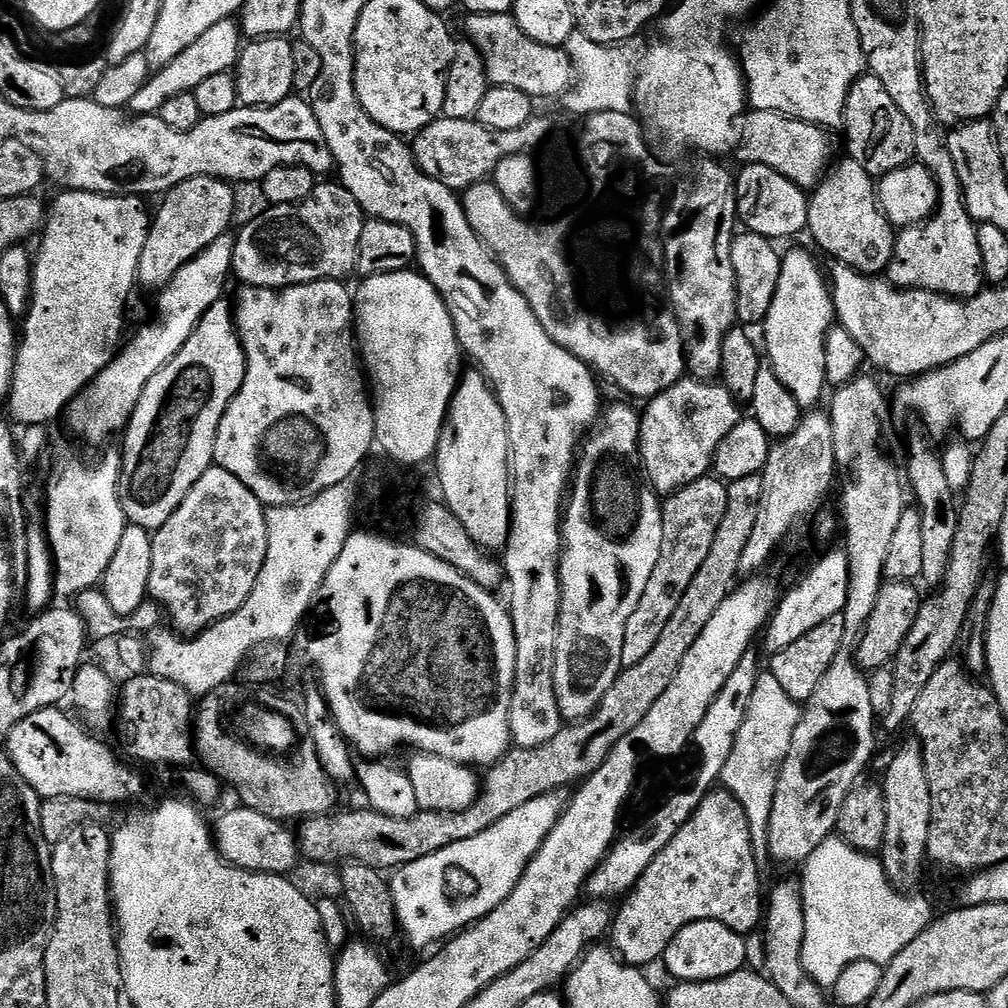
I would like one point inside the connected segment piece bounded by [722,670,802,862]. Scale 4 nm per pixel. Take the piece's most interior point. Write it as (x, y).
(769, 722)

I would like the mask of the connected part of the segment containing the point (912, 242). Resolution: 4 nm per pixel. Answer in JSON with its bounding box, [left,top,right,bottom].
[891,136,985,298]

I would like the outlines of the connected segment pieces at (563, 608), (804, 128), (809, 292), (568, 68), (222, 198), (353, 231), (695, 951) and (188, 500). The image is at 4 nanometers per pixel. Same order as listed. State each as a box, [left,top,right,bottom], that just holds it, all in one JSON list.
[[554,404,662,722],[738,111,833,190],[762,248,837,410],[467,14,578,98],[139,176,236,286],[232,182,366,289],[662,920,748,984],[149,466,268,634]]

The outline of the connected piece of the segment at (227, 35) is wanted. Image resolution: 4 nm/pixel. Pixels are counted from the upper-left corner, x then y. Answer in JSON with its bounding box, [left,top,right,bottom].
[130,19,242,116]

